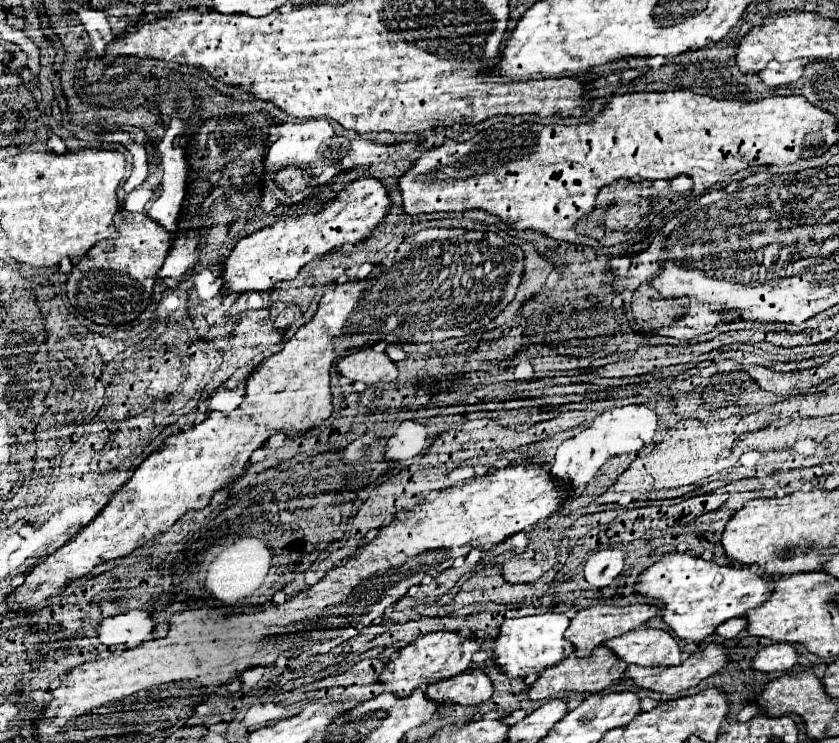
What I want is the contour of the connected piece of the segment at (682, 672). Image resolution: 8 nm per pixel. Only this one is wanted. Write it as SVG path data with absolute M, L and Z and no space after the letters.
M708 644L704 650L690 654L678 666L634 666L630 664L626 674L632 682L646 690L656 690L664 694L676 694L680 690L688 690L698 686L700 680L720 672L728 664L728 654L722 644Z

